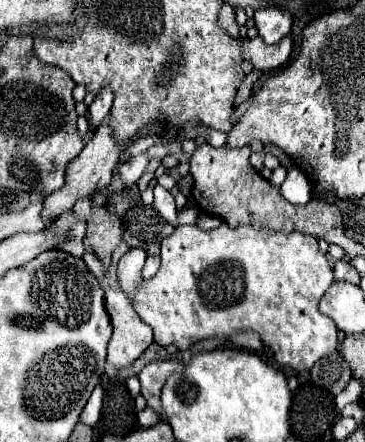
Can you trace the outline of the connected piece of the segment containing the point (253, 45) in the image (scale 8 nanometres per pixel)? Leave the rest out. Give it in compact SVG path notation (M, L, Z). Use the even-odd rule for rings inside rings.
M259 36L253 40L249 40L249 38L241 40L243 58L247 62L251 62L253 68L257 68L261 72L277 70L277 68L285 66L289 62L291 48L293 48L291 36L285 36L279 44L273 44L273 46L267 46Z

